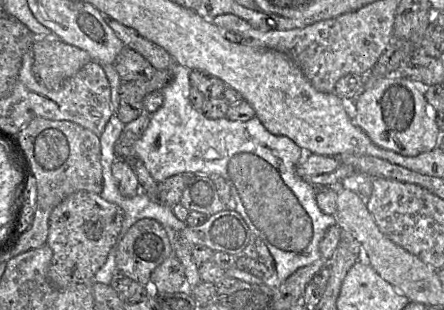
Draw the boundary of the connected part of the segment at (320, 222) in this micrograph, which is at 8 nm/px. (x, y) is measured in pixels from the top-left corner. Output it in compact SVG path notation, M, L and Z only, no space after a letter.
M174 64L172 79L162 89L163 104L150 115L150 123L143 135L133 144L137 157L156 182L173 175L205 174L219 175L228 183L236 210L245 220L251 233L268 247L275 261L275 282L285 281L297 269L309 265L319 258L319 244L326 230L338 223L334 215L320 210L316 201L317 189L303 180L296 167L307 153L286 136L270 133L255 116L248 121L232 121L227 117L210 119L201 110L195 109L189 100L191 89L190 69Z

